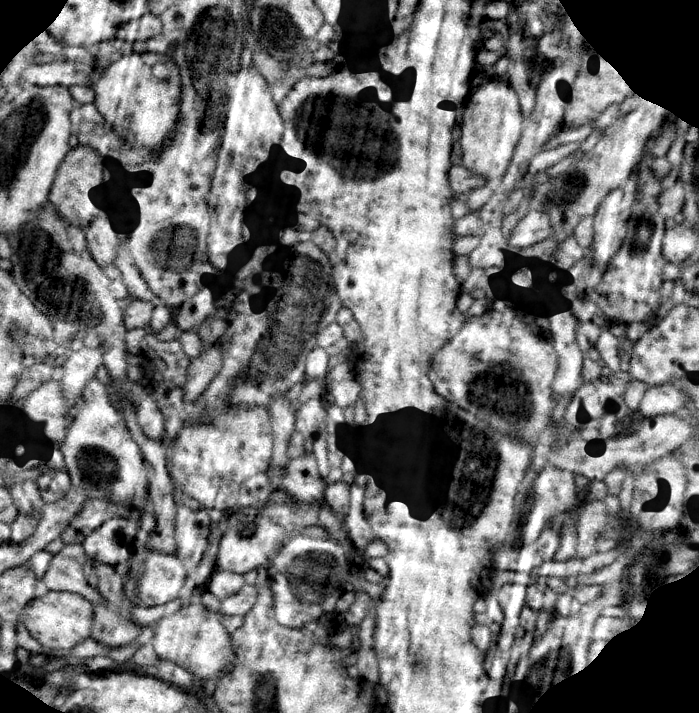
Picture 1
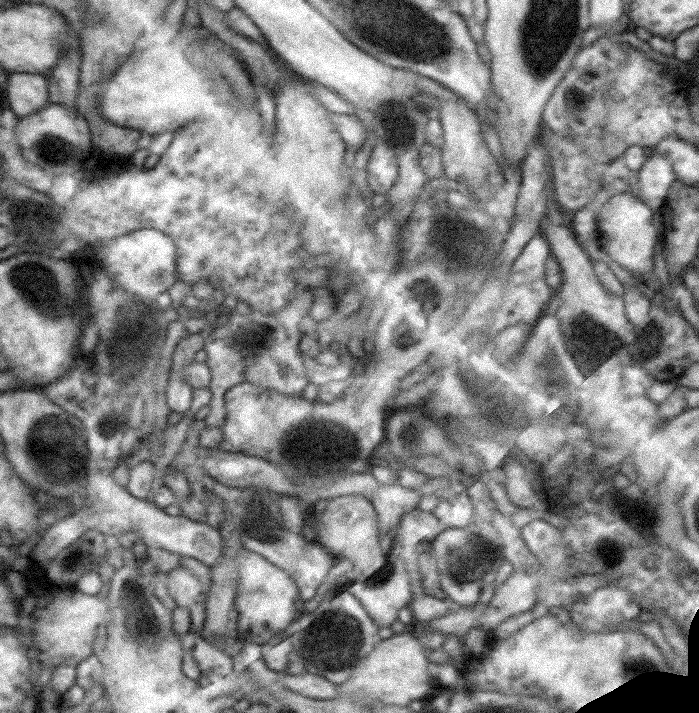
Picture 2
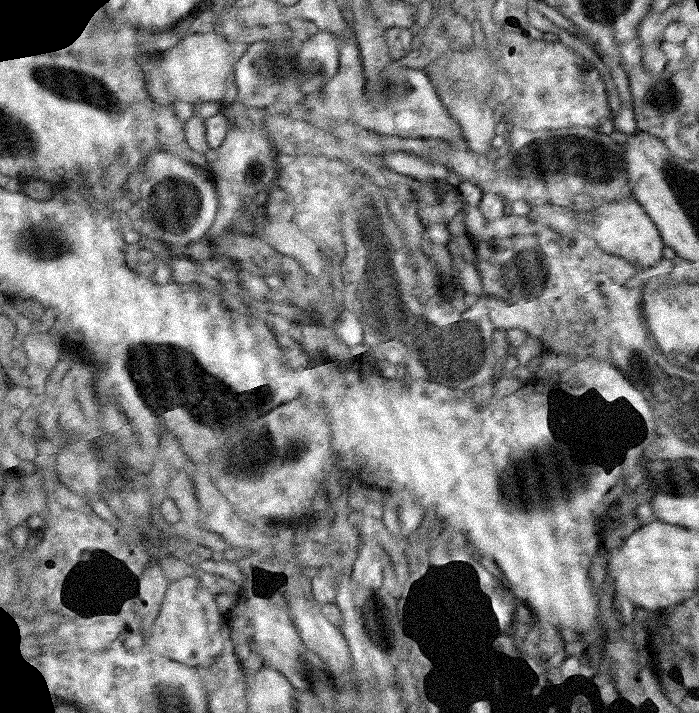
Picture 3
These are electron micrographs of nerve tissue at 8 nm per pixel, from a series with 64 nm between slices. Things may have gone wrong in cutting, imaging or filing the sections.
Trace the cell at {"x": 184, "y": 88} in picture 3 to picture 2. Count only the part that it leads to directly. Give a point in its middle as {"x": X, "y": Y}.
{"x": 395, "y": 673}

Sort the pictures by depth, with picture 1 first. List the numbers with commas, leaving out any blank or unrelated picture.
1, 3, 2

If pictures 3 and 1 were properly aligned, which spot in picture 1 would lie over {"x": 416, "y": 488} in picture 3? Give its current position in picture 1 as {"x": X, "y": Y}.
{"x": 432, "y": 236}

